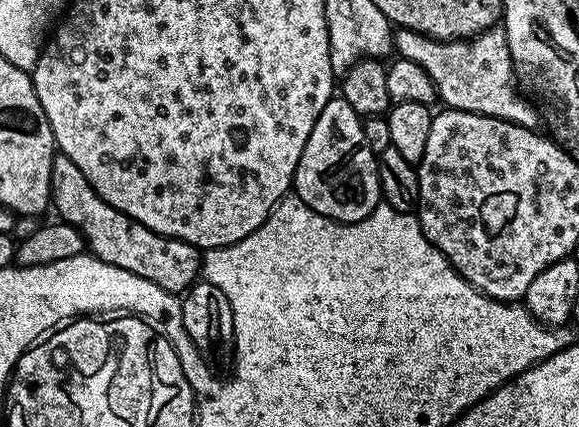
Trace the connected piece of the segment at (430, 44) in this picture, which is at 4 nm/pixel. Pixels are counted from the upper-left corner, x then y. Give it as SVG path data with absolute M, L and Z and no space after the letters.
M496 24L473 38L456 38L453 42L442 42L399 28L393 34L393 50L398 57L413 60L413 64L421 64L421 68L429 72L438 101L443 101L444 107L505 120L530 130L540 125L541 114L539 118L538 112L526 102L528 99L517 85L509 40L502 25Z

